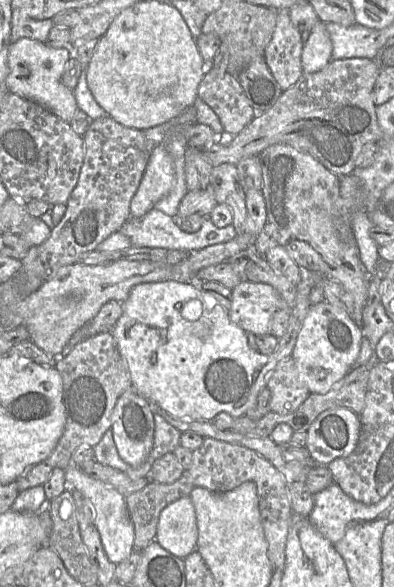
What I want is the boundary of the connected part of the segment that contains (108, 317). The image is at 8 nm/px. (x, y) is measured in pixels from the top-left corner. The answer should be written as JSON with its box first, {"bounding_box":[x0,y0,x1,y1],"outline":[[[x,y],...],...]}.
{"bounding_box":[66,300,122,350],"outline":[[[115,300],[108,301],[91,321],[83,325],[72,335],[66,350],[70,350],[76,344],[90,337],[112,330],[122,313],[121,303]]]}

